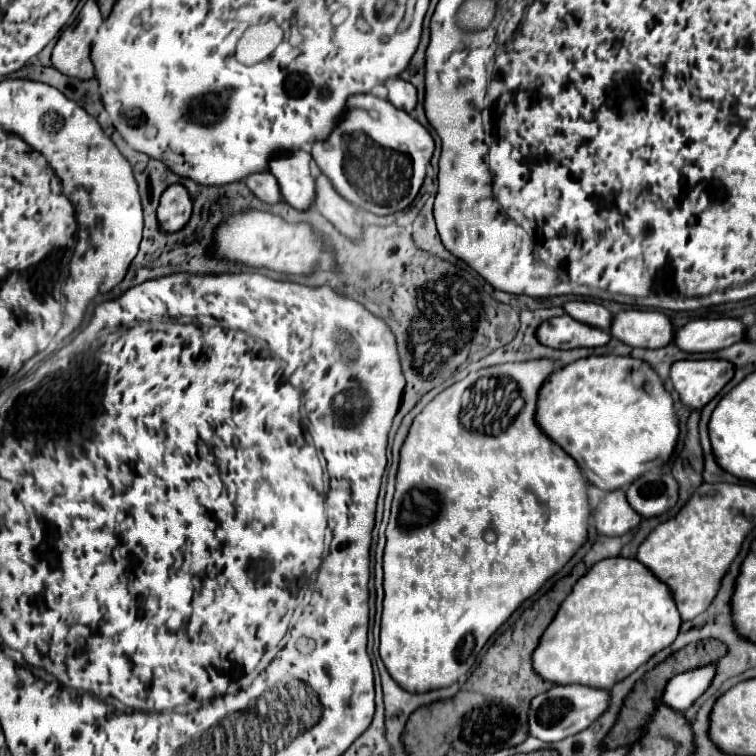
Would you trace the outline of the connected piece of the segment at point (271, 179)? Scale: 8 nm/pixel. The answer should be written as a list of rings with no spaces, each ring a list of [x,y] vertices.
[[[253,174],[245,180],[245,184],[265,204],[277,204],[281,200],[279,184],[273,174]]]

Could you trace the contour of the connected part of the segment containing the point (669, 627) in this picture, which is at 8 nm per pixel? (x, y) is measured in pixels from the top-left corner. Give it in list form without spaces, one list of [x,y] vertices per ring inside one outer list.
[[[607,558],[581,576],[571,594],[563,600],[557,616],[547,626],[533,652],[533,668],[537,676],[543,676],[543,680],[551,680],[553,684],[583,684],[587,688],[611,690],[653,654],[667,648],[675,640],[679,626],[681,616],[669,588],[661,580],[635,558]]]

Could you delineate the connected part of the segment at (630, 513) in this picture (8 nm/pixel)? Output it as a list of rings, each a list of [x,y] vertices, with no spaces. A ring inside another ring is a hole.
[[[623,490],[607,492],[601,504],[591,510],[591,518],[603,536],[623,536],[641,522],[641,516],[629,506]]]

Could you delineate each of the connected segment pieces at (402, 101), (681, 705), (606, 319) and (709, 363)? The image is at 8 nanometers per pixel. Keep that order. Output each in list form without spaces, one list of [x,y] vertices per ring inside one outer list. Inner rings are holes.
[[[397,78],[397,80],[387,80],[387,90],[389,90],[389,102],[405,112],[413,112],[417,106],[417,90],[413,84]]]
[[[713,664],[673,676],[663,692],[663,704],[671,704],[675,712],[685,712],[709,688],[713,676],[715,676]]]
[[[573,300],[573,302],[567,302],[563,306],[563,310],[571,318],[585,322],[585,324],[591,324],[591,326],[597,326],[601,330],[607,330],[611,326],[611,312],[601,304],[585,302],[585,300]]]
[[[679,360],[671,366],[669,380],[681,402],[689,408],[703,408],[733,378],[733,364],[727,360]]]

